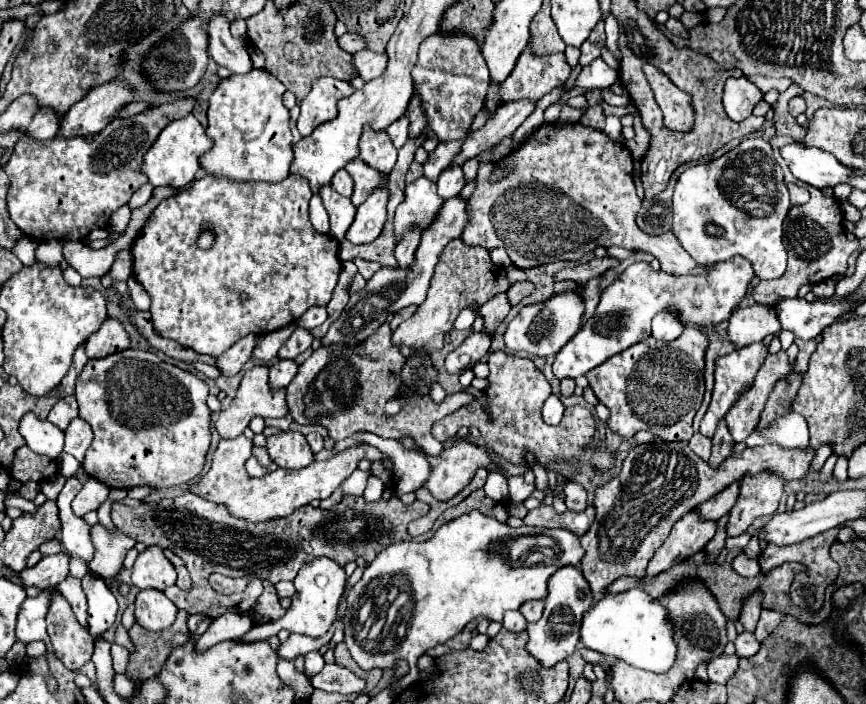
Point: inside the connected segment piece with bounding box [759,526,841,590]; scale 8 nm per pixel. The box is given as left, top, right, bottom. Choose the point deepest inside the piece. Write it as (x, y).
(814, 553)

